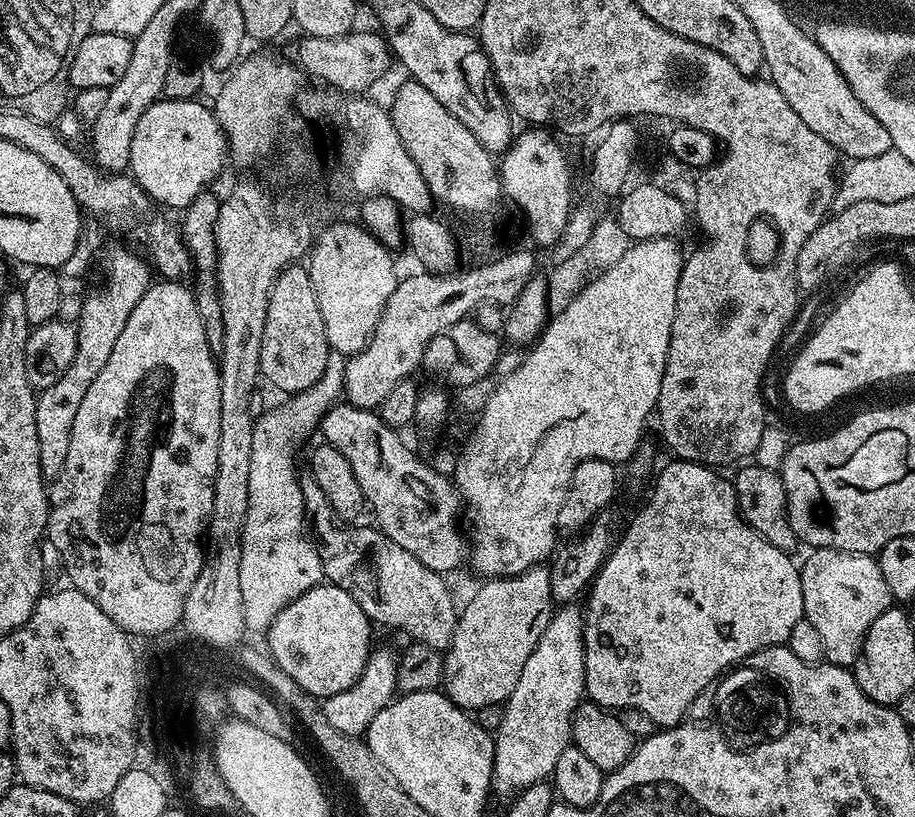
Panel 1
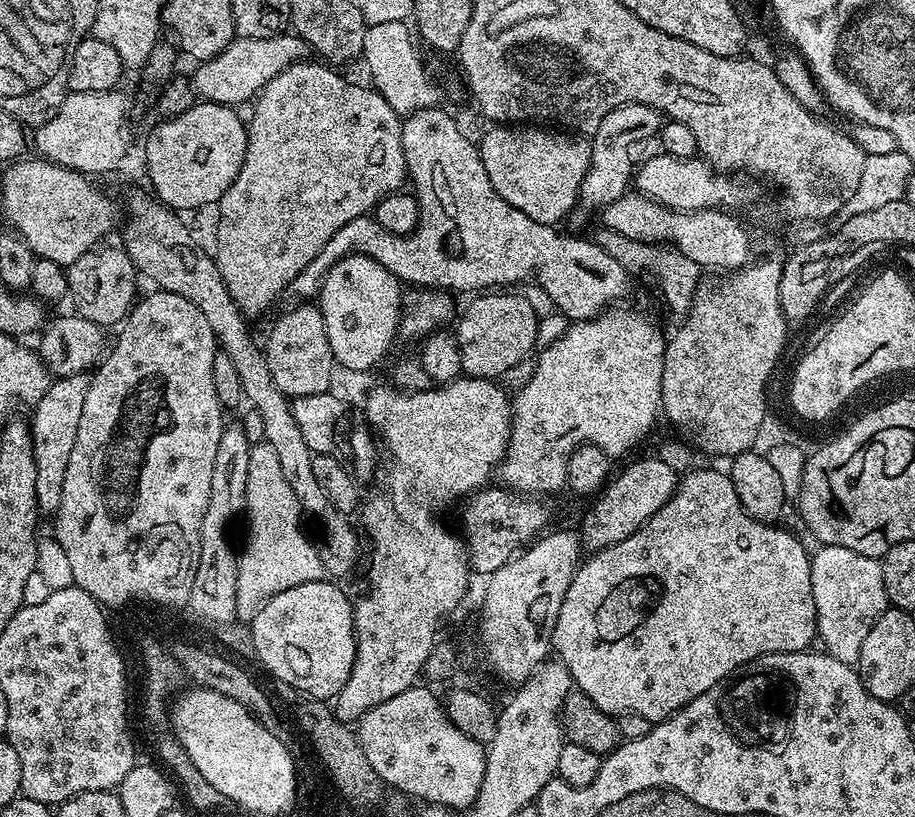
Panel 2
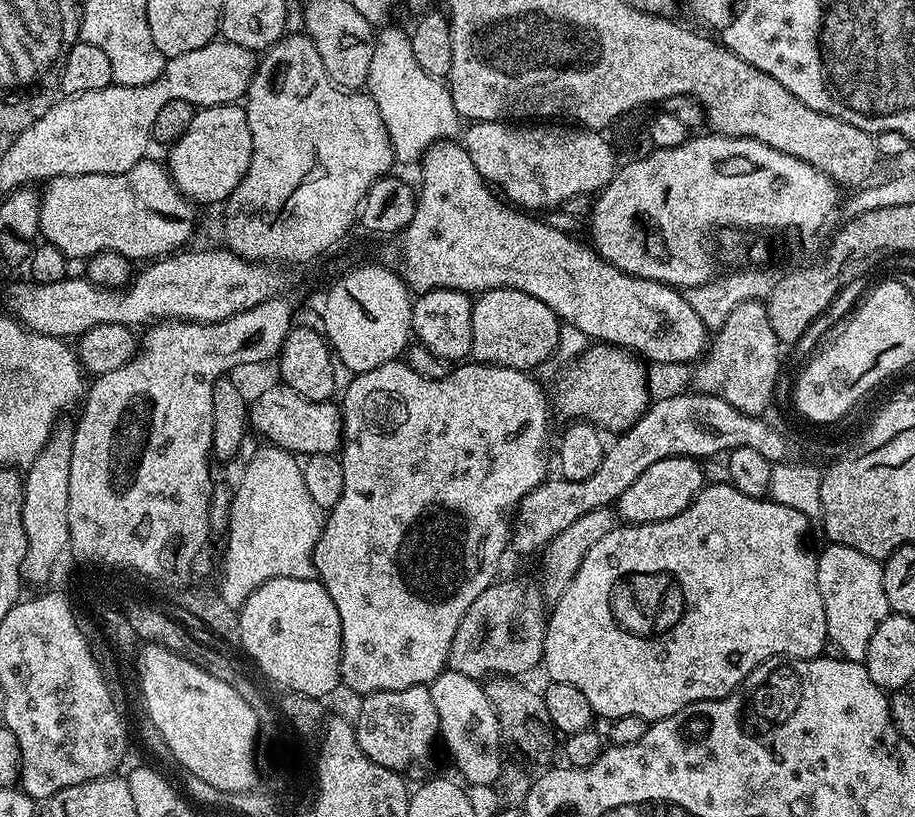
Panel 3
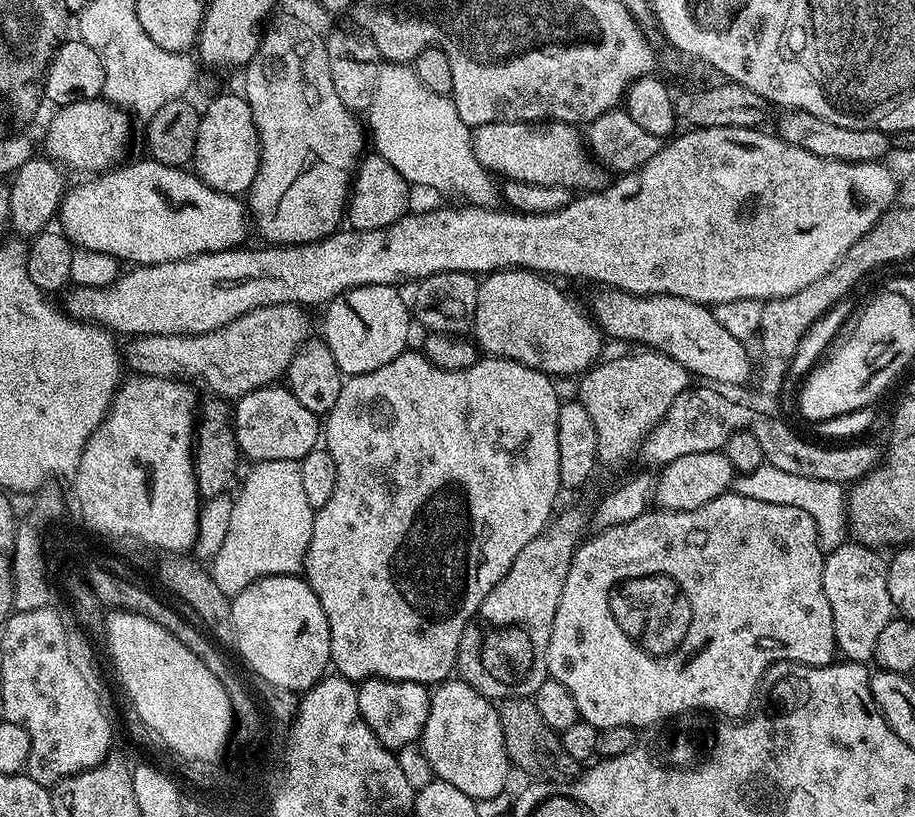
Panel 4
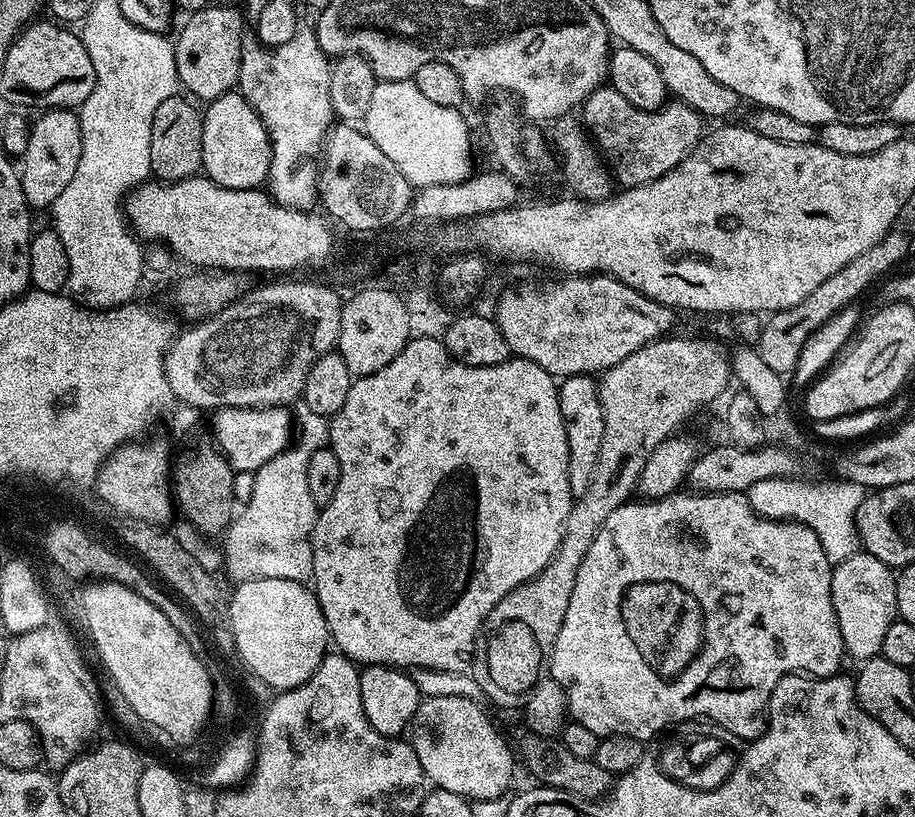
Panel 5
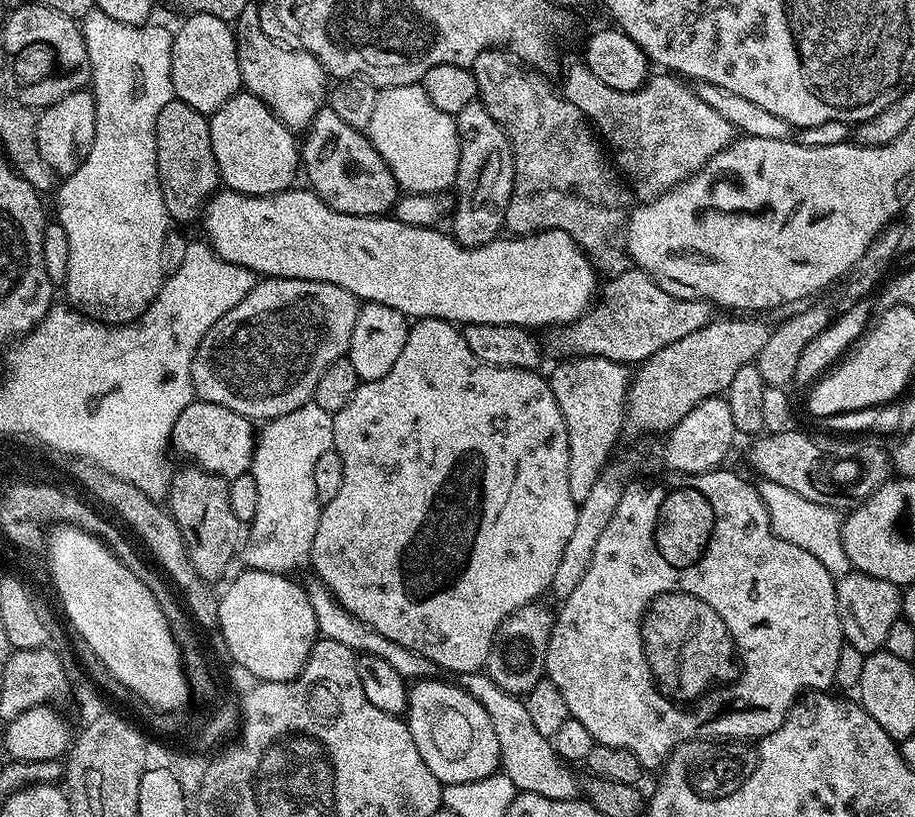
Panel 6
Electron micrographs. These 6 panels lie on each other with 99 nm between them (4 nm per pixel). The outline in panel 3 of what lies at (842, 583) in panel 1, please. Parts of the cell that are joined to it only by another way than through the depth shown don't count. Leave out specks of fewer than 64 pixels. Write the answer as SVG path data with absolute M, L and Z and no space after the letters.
M829 543L827 547L819 549L816 569L818 570L818 591L822 594L822 606L826 610L828 638L831 647L836 647L835 651L843 659L863 662L870 650L870 638L874 638L874 630L878 630L878 626L890 614L886 602L886 586L882 586L884 570L881 561L875 556L867 556L850 546L841 544Z

